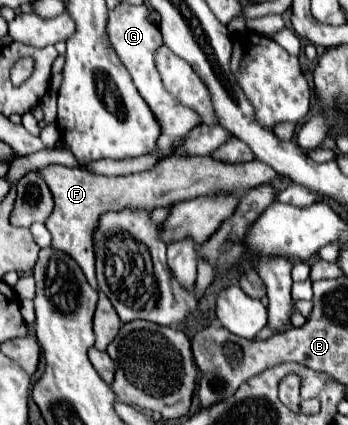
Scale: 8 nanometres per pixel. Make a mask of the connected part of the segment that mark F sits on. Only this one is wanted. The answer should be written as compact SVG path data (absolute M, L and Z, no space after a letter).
M169 156L163 158L153 170L141 174L129 174L129 176L99 176L83 168L67 168L59 164L41 168L39 174L43 174L55 200L55 212L45 220L45 226L53 236L51 246L73 256L93 288L97 288L93 230L97 226L97 218L103 212L121 210L125 206L135 206L135 208L169 206L169 204L197 198L201 194L217 194L217 192L229 192L241 196L249 188L283 178L269 164L263 164L261 160L227 164L227 162L211 160L209 156L185 156L185 158Z

